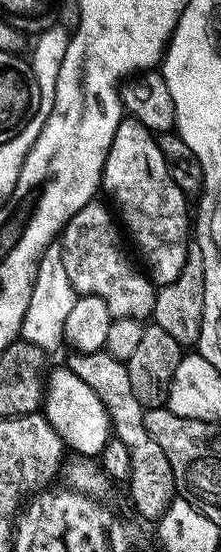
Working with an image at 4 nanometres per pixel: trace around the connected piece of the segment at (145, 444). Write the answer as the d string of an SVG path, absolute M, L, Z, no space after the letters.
M74 351L69 355L71 357L64 361L65 368L80 375L80 379L84 379L84 383L88 383L92 391L96 391L100 403L104 403L110 416L113 436L120 443L124 443L124 447L128 447L128 455L132 458L128 488L135 509L151 523L157 522L176 496L172 463L168 463L168 455L164 455L164 447L160 447L160 443L152 439L148 427L144 427L146 410L142 408L140 399L136 399L136 391L132 391L132 379L129 378L126 363L107 351L100 353Z

